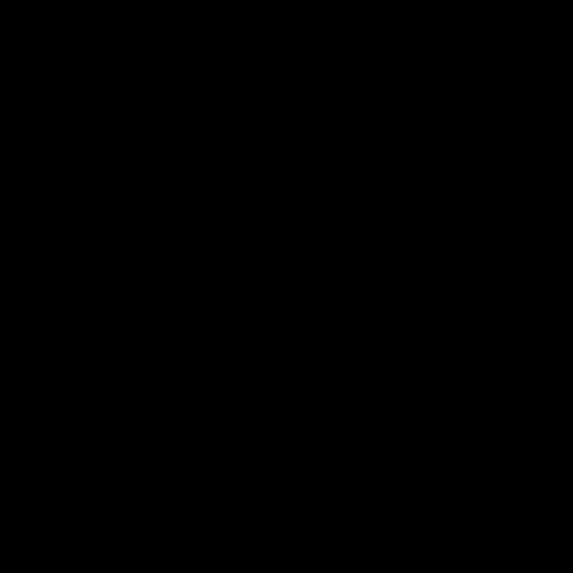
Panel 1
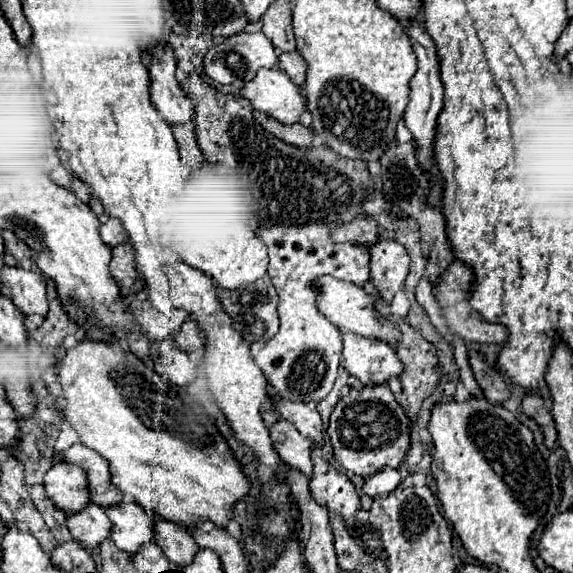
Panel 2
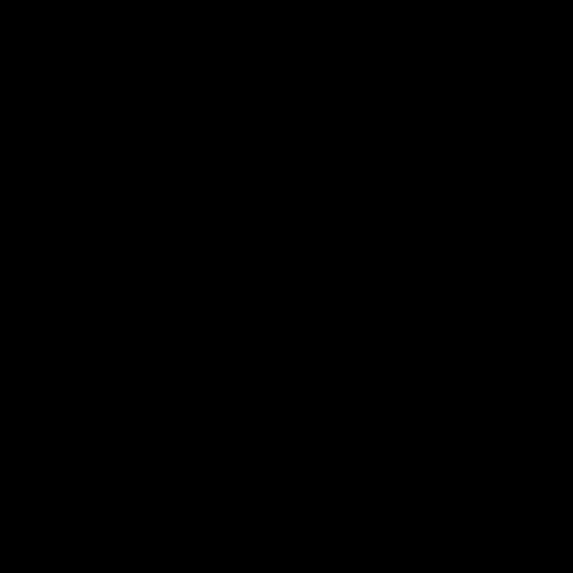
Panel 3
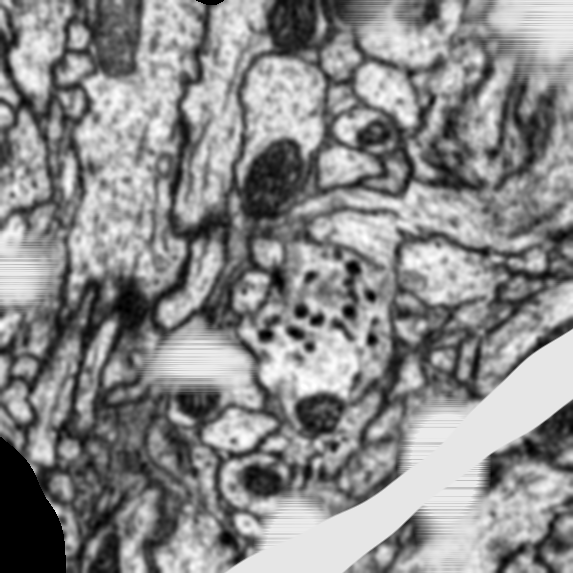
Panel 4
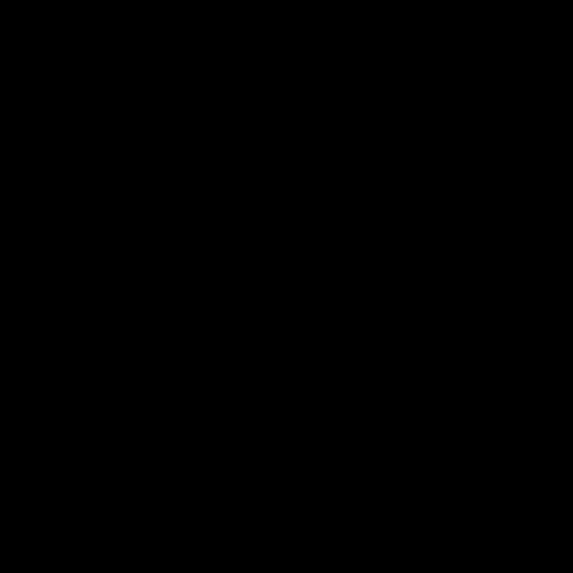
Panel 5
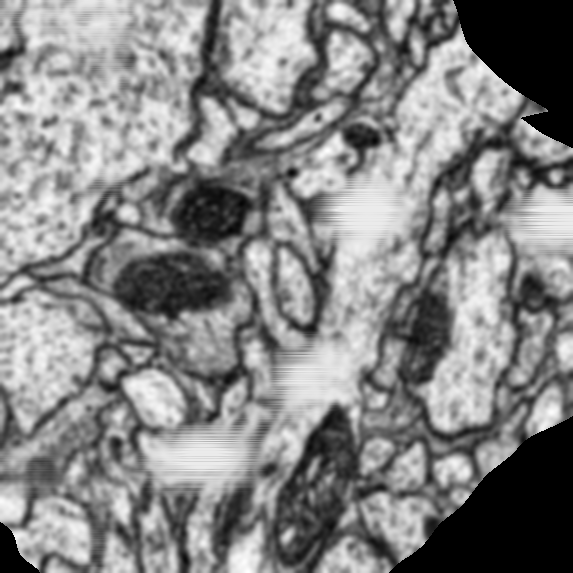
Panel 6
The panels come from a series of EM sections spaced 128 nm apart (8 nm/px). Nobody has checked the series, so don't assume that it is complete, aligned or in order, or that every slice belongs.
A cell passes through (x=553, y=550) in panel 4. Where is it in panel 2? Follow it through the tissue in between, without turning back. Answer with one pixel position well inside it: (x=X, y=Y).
(x=102, y=493)

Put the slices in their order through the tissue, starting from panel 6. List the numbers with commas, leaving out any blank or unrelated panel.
6, 2, 4

